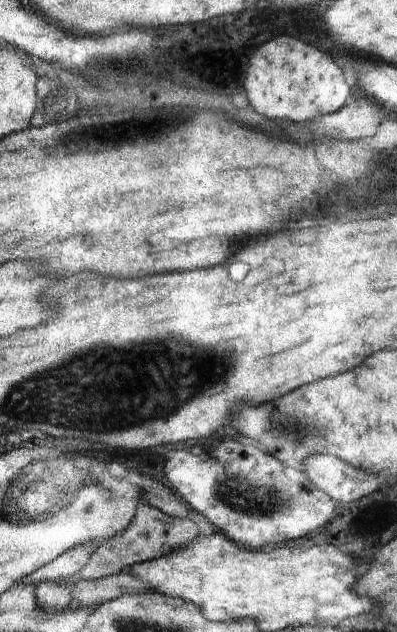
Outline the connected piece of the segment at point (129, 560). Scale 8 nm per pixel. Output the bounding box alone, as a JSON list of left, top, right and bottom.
[75,502,201,580]

